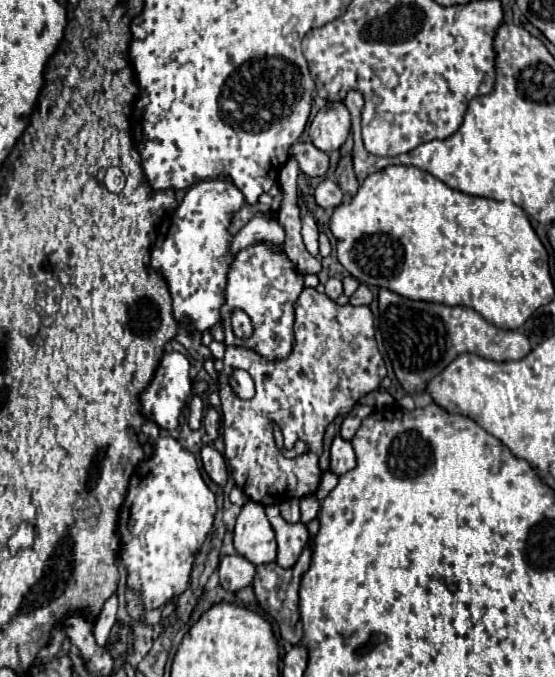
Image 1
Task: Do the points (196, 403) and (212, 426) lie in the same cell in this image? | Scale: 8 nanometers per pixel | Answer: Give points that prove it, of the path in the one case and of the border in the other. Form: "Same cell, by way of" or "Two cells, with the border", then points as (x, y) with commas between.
Two cells, with the border (202, 426), (202, 418), (204, 416), (204, 410), (206, 409), (207, 405)

